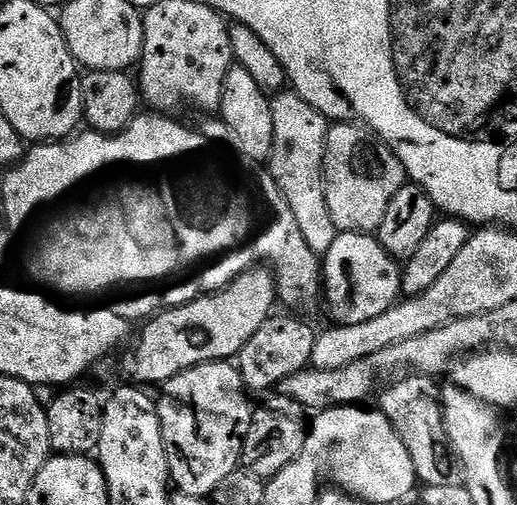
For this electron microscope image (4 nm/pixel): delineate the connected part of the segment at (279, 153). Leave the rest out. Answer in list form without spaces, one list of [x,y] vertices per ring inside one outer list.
[[[293,91],[279,92],[271,98],[272,121],[274,125],[273,152],[268,160],[268,173],[276,177],[276,185],[284,189],[284,197],[288,197],[288,205],[292,205],[292,213],[296,213],[296,222],[300,225],[300,233],[304,233],[304,241],[312,245],[312,249],[325,253],[332,249],[332,241],[340,232],[332,221],[332,213],[328,213],[326,200],[326,182],[324,181],[324,153],[326,138],[332,123],[325,115],[313,109],[303,98]]]

